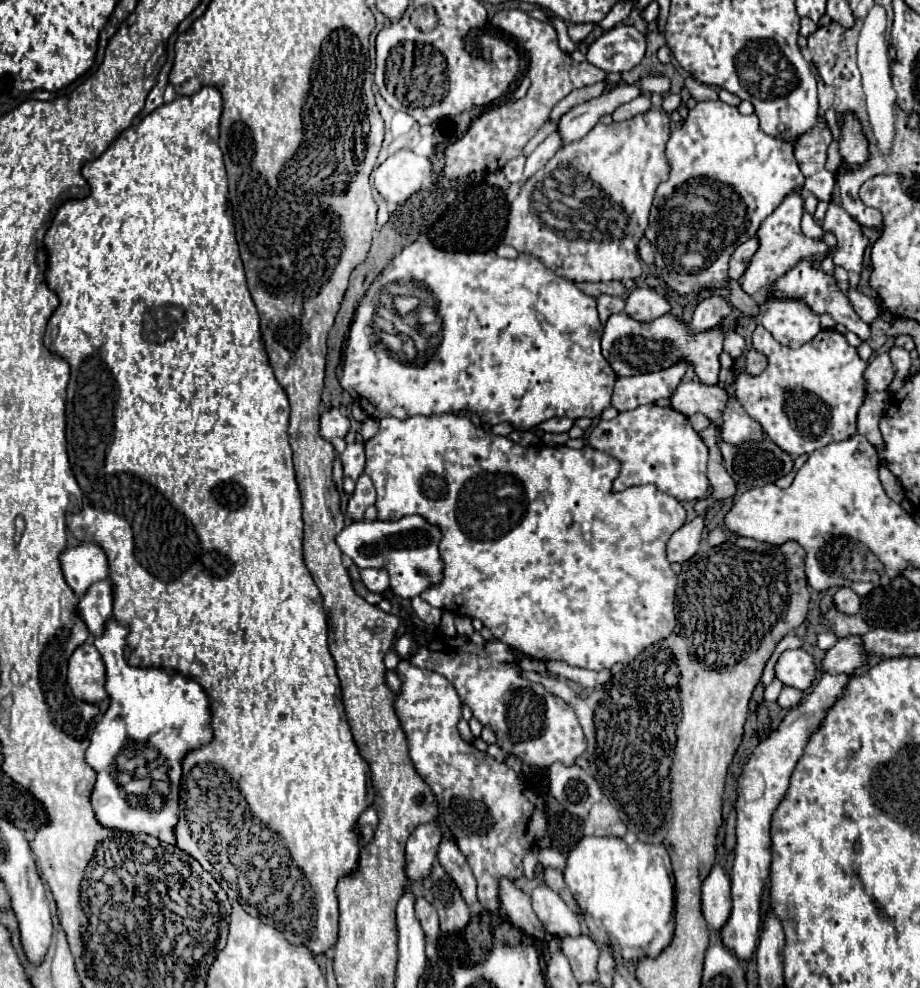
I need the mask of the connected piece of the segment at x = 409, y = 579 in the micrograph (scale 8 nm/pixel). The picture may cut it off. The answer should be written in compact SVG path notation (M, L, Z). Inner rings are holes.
M405 516L395 522L351 522L335 538L343 554L347 554L359 568L387 568L391 590L401 598L415 598L429 584L441 580L443 564L439 558L439 528L427 524L421 516ZM423 572L423 574L419 574Z

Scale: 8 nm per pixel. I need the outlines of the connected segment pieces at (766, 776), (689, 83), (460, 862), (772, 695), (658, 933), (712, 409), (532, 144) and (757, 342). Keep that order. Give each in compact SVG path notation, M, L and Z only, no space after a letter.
M825 672L819 684L811 694L805 696L803 704L791 710L781 726L761 742L745 764L737 780L737 846L735 862L731 870L731 894L733 894L733 912L727 924L721 928L721 938L739 960L749 960L757 948L761 932L761 894L769 876L771 864L771 820L773 812L785 798L791 772L803 754L803 748L809 740L809 734L823 720L823 712L837 700L847 684L847 674L829 674Z
M695 78L693 80L685 80L685 88L693 94L691 98L695 98L697 102L707 102L707 100L717 100L717 90L707 86L707 84L701 84L697 82Z
M443 838L439 844L437 858L443 864L443 868L451 874L451 878L455 880L457 888L461 890L463 900L473 906L477 902L477 884L473 878L473 872L463 856L463 852L459 852L459 846L455 844L455 840Z
M773 680L767 688L765 688L765 702L775 702L779 698L779 692L783 690L783 682L781 680Z
M585 836L581 838L581 842L569 852L569 858L567 858L567 866L565 866L565 884L569 888L569 892L573 894L575 902L579 904L579 908L583 910L583 916L585 916L585 922L589 924L589 930L591 930L591 924L593 924L593 930L601 932L605 930L609 938L613 938L617 942L617 954L623 958L623 960L641 960L641 958L647 958L647 956L657 956L671 940L671 930L673 930L673 906L675 906L675 900L673 900L673 870L671 870L671 860L669 860L669 854L667 854L667 848L663 848L663 844L645 844L645 842L635 842L633 846L625 846L625 842L621 838L597 838L597 836Z
M681 382L671 396L671 406L677 412L685 416L701 412L717 426L725 404L727 404L727 392L723 388L705 386L701 382Z
M547 121L537 132L537 134L527 143L527 146L523 148L523 154L525 154L525 156L529 156L529 154L531 154L531 152L533 152L533 150L535 150L535 148L537 148L537 146L539 146L539 144L543 142L543 140L545 140L545 138L547 138L549 134L552 134L556 129L557 124Z
M761 324L753 332L753 348L759 348L769 358L769 366L761 376L747 376L739 374L729 388L729 392L737 394L737 400L747 410L747 414L757 420L765 434L787 454L801 456L811 454L813 450L819 450L831 442L847 440L857 432L855 428L855 416L859 410L859 404L865 396L865 368L869 366L865 360L859 358L857 350L847 344L845 336L837 330L821 330L813 340L805 342L799 348L787 348L779 344L771 332L767 332Z

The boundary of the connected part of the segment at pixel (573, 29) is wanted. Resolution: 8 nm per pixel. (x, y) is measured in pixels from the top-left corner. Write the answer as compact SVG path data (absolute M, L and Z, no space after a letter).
M589 22L589 24L571 24L569 26L569 36L571 36L573 42L581 42L595 26L597 24L593 24L593 22Z

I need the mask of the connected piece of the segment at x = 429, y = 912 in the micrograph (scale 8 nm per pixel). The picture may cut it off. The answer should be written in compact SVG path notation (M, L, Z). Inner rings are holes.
M417 898L415 900L415 916L421 922L421 928L423 928L425 936L429 940L437 940L437 936L439 936L437 912L435 912L435 908L425 898Z

